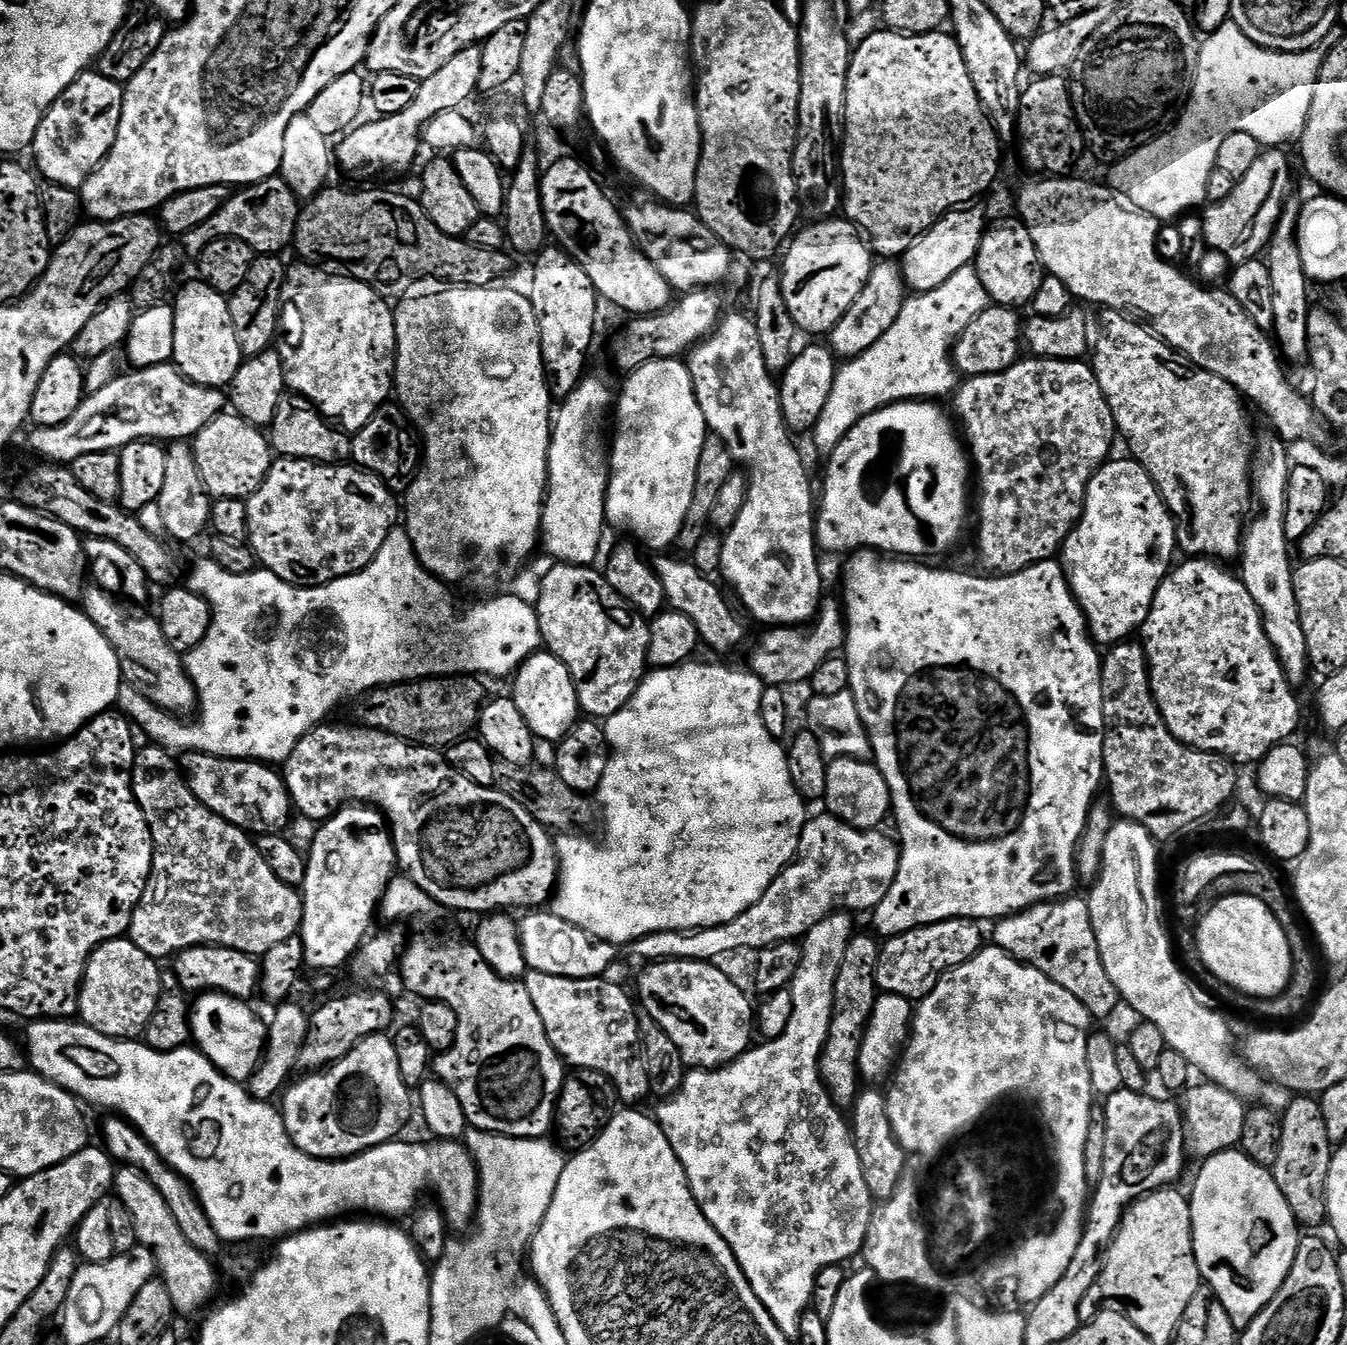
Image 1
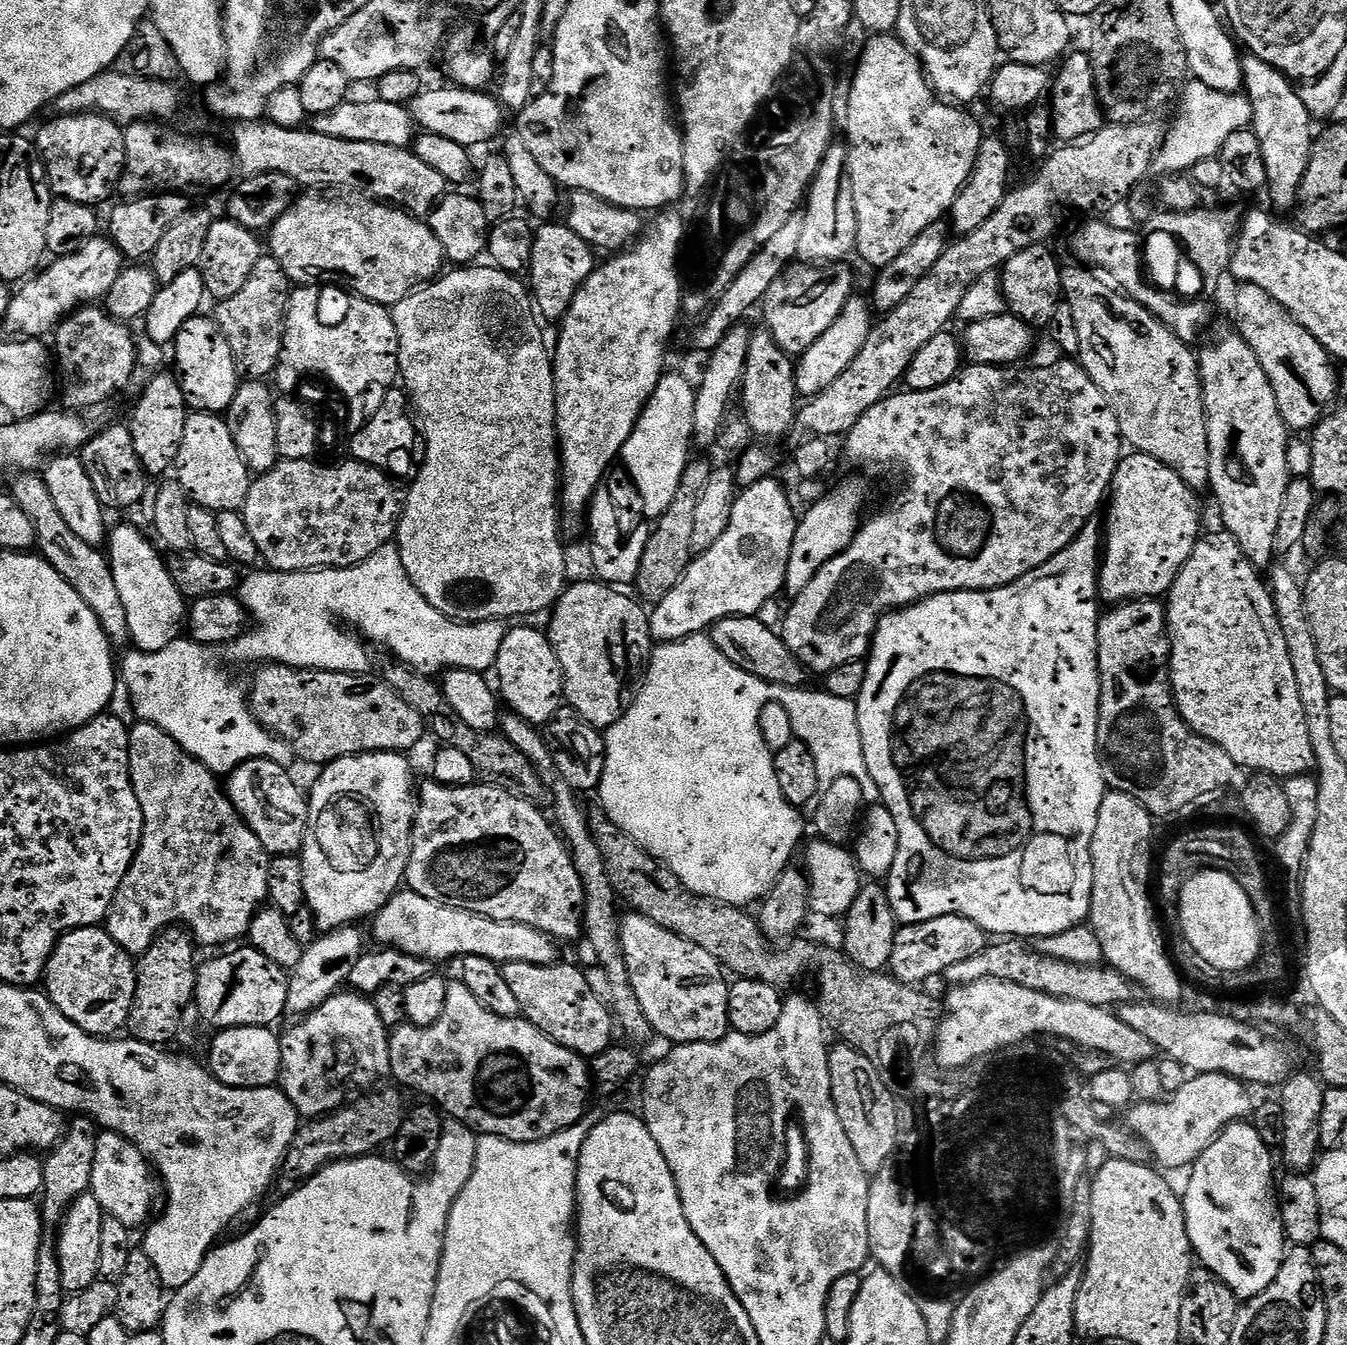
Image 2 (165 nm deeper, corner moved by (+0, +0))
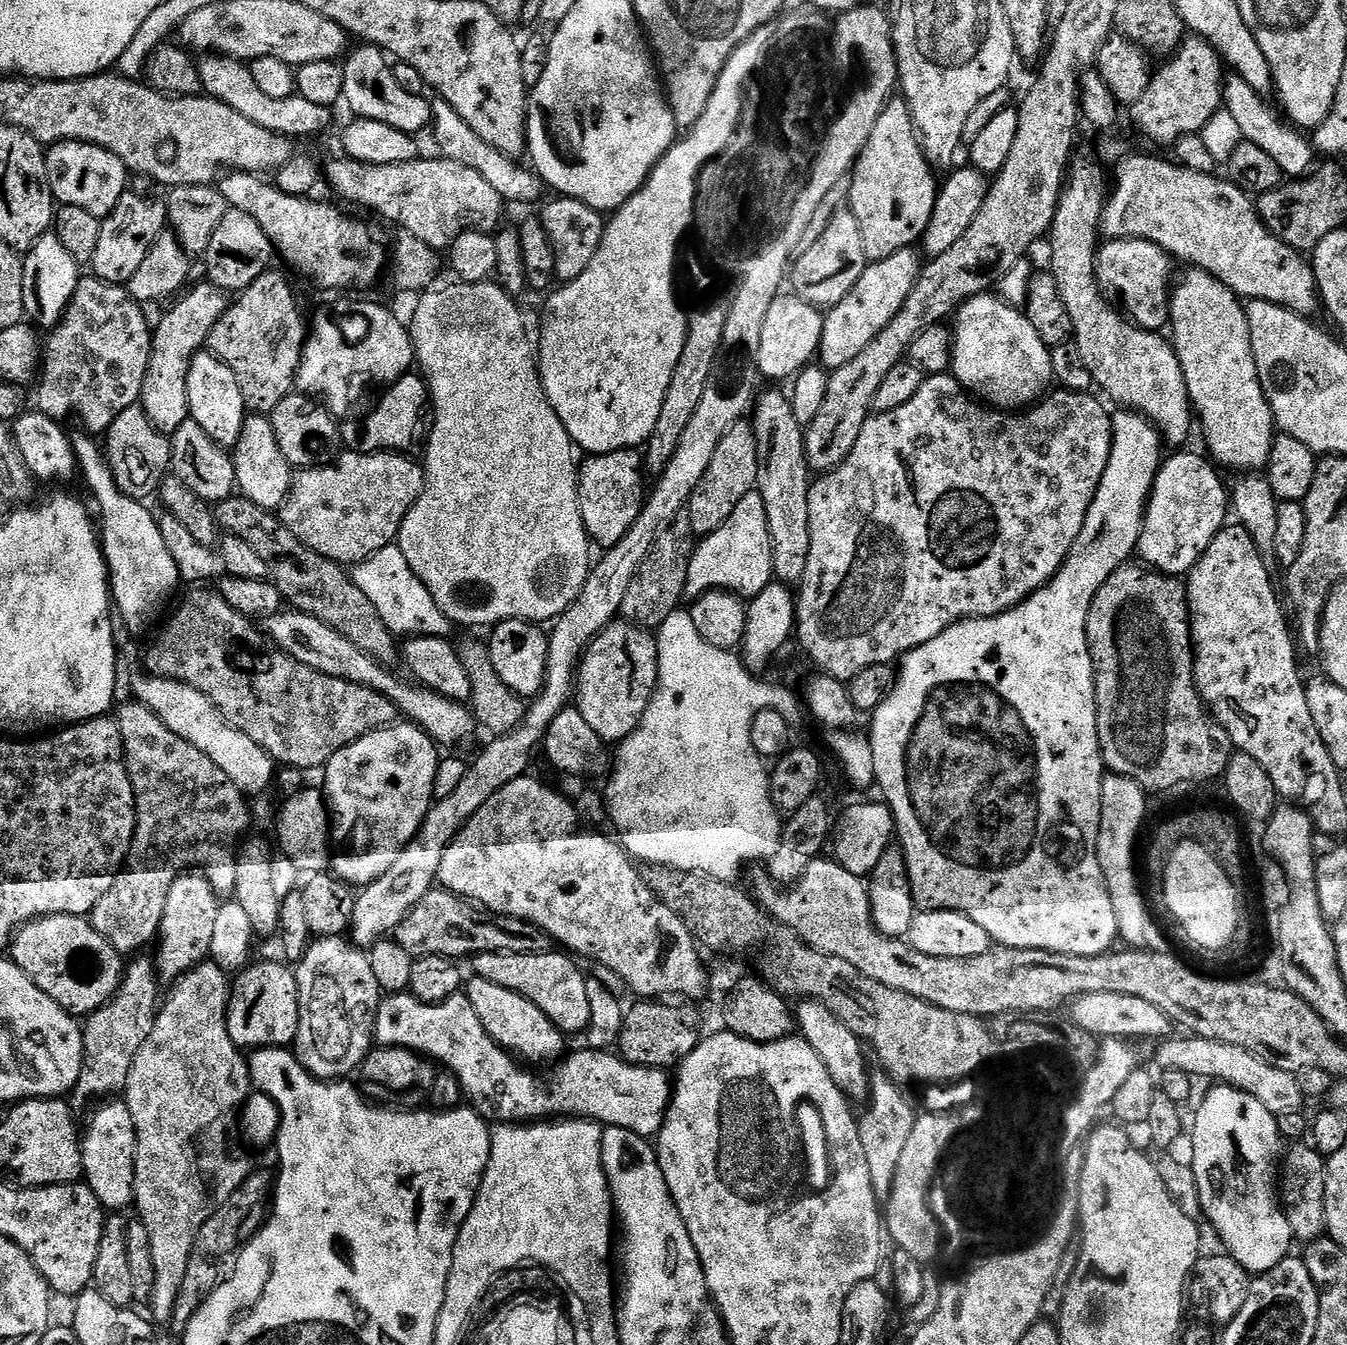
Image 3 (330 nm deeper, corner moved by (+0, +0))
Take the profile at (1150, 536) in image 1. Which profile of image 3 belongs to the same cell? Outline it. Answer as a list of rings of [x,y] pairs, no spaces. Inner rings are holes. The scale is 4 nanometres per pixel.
[[[1176,450],[1172,457],[1165,459],[1160,465],[1158,474],[1152,483],[1152,491],[1148,497],[1148,507],[1144,510],[1144,525],[1140,527],[1138,556],[1147,567],[1166,576],[1183,577],[1191,572],[1202,558],[1202,554],[1214,542],[1214,538],[1225,527],[1230,516],[1230,492],[1220,481],[1221,473],[1214,467],[1207,455],[1199,456],[1196,452]]]

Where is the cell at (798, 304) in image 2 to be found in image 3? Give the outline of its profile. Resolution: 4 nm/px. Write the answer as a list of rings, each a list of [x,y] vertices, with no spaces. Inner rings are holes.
[[[781,294],[770,306],[770,311],[766,313],[766,322],[762,322],[762,342],[758,346],[756,355],[756,366],[761,377],[769,376],[772,380],[784,380],[795,377],[806,367],[813,363],[814,357],[820,350],[820,339],[822,338],[822,326],[824,316],[821,309],[812,307],[805,300],[800,299],[795,294]]]

